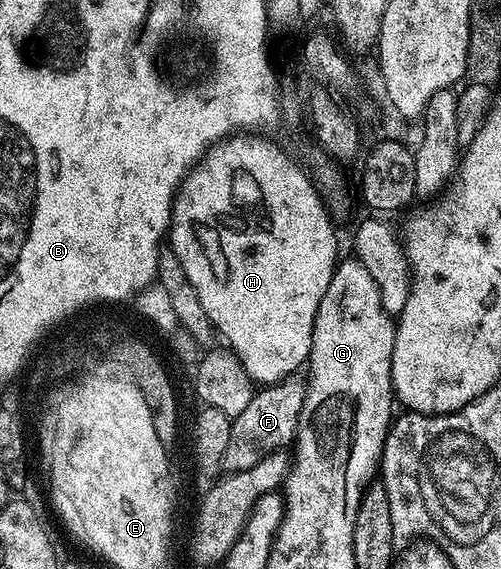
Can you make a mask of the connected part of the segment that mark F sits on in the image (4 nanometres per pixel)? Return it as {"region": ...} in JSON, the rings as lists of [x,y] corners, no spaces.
{"region":[[[295,373],[279,383],[271,383],[255,390],[252,401],[248,401],[244,413],[233,416],[232,434],[228,436],[228,450],[224,453],[222,462],[227,472],[252,469],[256,461],[264,461],[264,457],[276,450],[289,448],[289,443],[291,446],[295,442],[306,396],[307,380],[300,376],[301,374]]]}

